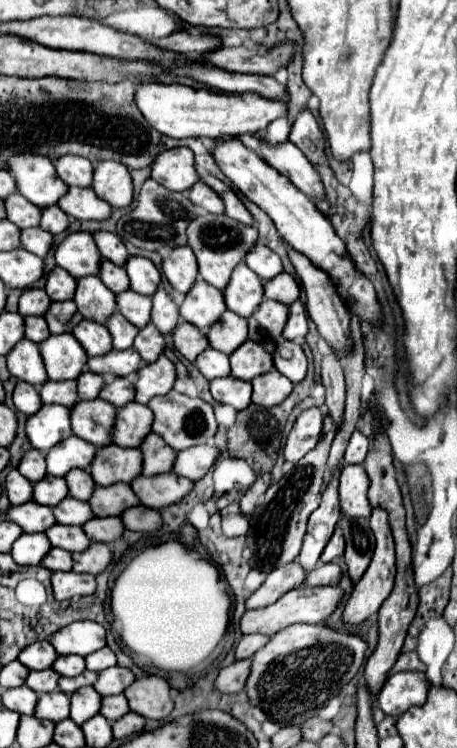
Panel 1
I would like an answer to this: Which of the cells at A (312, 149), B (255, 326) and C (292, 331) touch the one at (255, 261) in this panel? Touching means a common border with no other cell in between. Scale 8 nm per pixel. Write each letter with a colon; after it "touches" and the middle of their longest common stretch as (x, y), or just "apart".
A: apart
B: apart
C: apart

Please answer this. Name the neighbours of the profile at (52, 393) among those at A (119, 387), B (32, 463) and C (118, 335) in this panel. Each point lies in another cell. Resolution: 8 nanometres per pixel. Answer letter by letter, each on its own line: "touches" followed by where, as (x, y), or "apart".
A: apart
B: apart
C: apart

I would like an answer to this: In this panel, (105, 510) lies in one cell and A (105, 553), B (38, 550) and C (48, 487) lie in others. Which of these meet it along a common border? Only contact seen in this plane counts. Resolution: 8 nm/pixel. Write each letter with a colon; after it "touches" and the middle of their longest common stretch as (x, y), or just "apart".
A: apart
B: apart
C: apart

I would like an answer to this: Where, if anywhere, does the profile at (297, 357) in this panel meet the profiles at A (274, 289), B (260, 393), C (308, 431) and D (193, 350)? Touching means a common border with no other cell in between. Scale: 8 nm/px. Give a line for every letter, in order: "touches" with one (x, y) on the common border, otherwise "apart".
A: apart
B: touches (285, 376)
C: apart
D: apart

